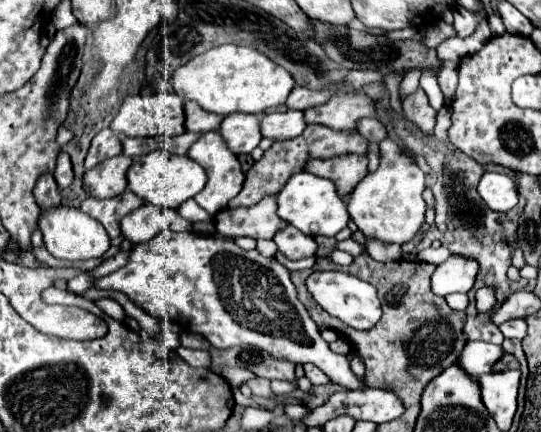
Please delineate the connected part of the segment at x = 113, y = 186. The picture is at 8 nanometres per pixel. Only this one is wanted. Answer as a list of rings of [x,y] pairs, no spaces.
[[[116,155],[104,159],[84,175],[84,189],[88,195],[106,199],[112,195],[120,195],[126,189],[126,171],[132,165],[132,159],[126,155]]]

